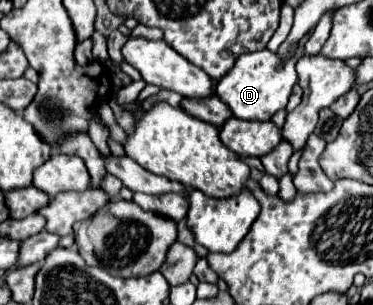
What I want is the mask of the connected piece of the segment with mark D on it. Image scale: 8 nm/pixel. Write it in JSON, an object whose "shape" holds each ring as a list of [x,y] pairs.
{"shape":[[[305,35],[298,43],[296,54],[290,60],[278,58],[278,54],[270,50],[260,50],[254,54],[242,54],[238,56],[238,62],[216,84],[216,94],[222,102],[226,102],[236,118],[242,120],[270,120],[278,110],[284,110],[288,104],[288,96],[292,92],[292,86],[298,82],[296,74],[296,62],[303,56],[304,45],[310,35]]]}

